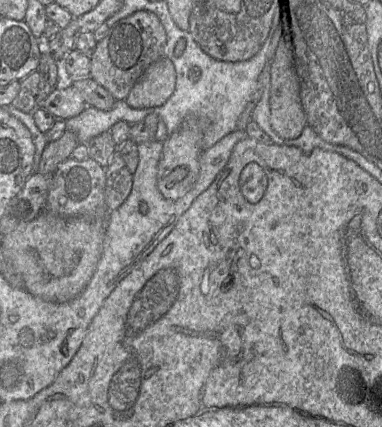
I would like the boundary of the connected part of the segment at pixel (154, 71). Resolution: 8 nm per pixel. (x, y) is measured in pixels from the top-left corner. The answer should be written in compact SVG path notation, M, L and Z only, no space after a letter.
M162 57L144 71L124 101L134 109L161 106L175 91L175 84L175 67Z

